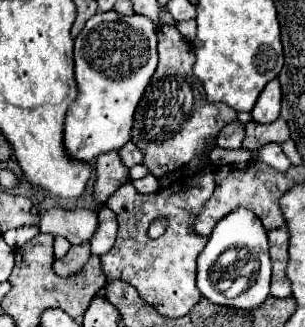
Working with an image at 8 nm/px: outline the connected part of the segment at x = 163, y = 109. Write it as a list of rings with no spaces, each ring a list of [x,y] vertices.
[[[171,23],[167,27],[159,27],[159,67],[135,111],[135,125],[133,125],[133,143],[145,153],[143,165],[149,167],[149,171],[155,177],[163,177],[177,167],[187,165],[195,155],[205,151],[205,145],[209,141],[215,141],[219,129],[223,129],[227,123],[237,119],[237,111],[231,111],[225,103],[209,103],[203,91],[203,83],[193,75],[193,63],[195,63],[195,53],[193,45],[177,31],[177,25]]]

